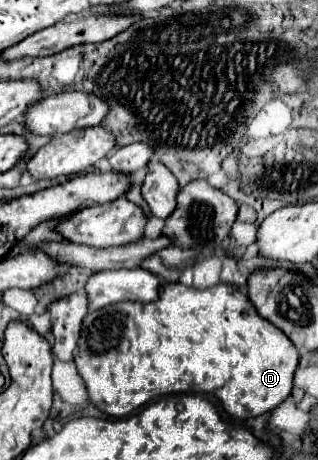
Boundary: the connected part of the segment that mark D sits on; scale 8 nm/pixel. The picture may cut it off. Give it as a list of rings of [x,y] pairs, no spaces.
[[[163,284],[155,302],[117,302],[83,318],[75,364],[93,404],[115,418],[129,416],[163,394],[215,392],[223,408],[237,420],[271,412],[291,392],[299,352],[269,320],[263,320],[249,298],[233,284],[195,290],[183,284]]]

